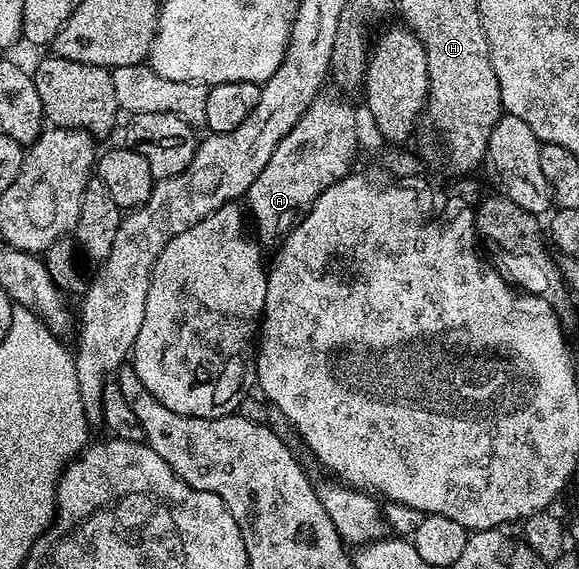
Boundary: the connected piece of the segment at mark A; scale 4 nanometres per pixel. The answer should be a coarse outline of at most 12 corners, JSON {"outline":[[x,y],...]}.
{"outline":[[318,94],[248,191],[279,247],[349,173],[353,108]]}

